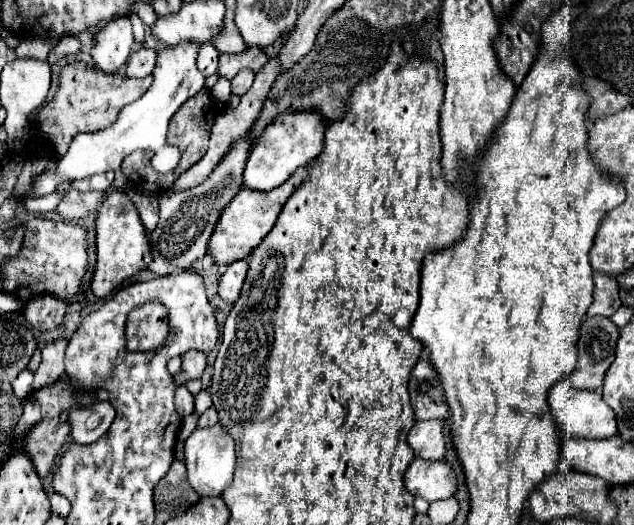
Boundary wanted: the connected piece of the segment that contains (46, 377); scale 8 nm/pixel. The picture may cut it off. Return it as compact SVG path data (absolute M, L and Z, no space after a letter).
M58 338L58 340L46 344L46 348L42 350L42 364L36 370L32 392L38 386L44 388L44 386L54 384L66 372L66 368L64 368L64 352L66 352L66 346L68 346L68 340L66 338Z

